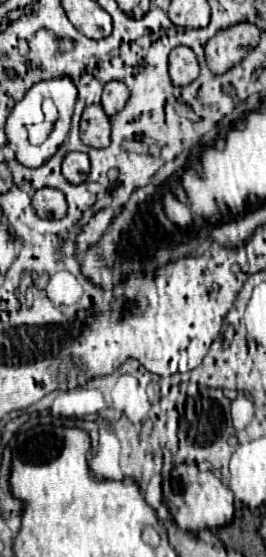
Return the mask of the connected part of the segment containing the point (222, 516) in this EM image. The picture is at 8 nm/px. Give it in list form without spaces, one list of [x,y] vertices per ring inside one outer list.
[[[195,463],[175,465],[171,471],[171,493],[165,499],[175,523],[185,531],[201,527],[223,527],[233,517],[233,493],[213,471],[199,471]]]

